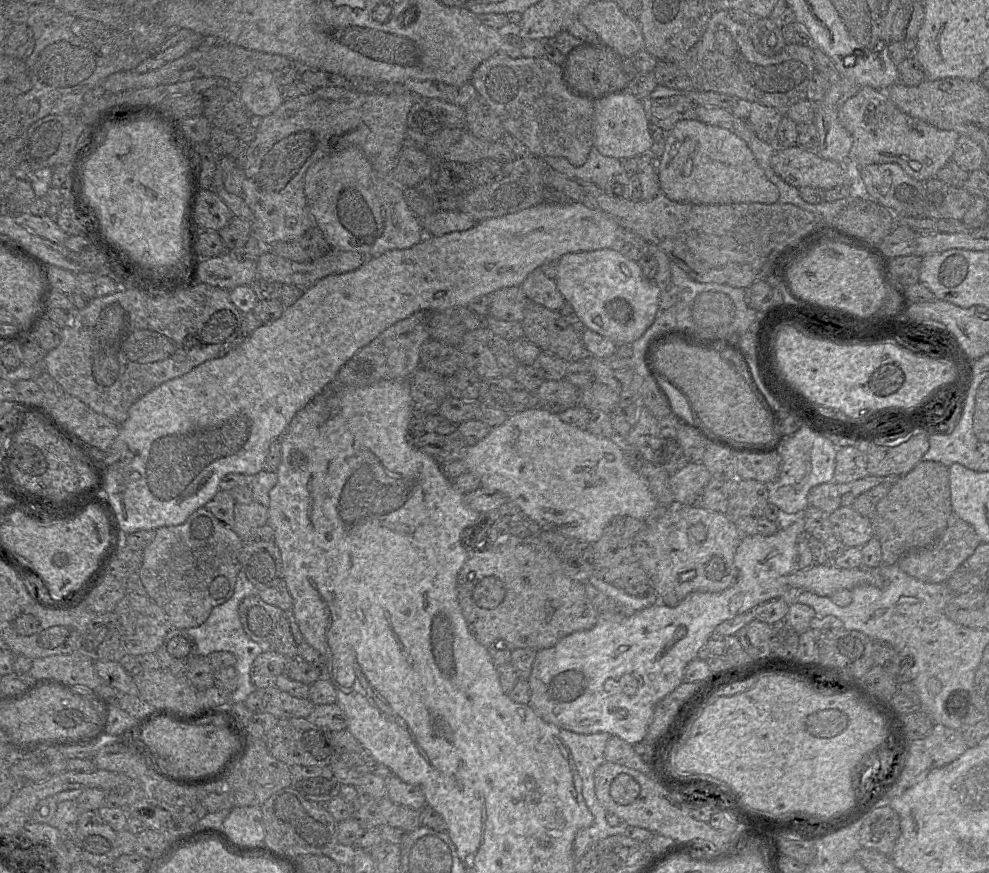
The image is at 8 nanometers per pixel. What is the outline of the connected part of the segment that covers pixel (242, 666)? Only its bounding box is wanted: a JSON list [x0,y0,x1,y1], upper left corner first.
[187,569,265,704]

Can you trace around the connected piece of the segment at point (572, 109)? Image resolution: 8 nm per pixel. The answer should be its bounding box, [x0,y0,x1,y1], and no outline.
[470,52,594,167]

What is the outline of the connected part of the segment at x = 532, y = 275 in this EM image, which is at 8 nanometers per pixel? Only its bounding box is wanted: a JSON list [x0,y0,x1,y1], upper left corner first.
[519,268,566,311]

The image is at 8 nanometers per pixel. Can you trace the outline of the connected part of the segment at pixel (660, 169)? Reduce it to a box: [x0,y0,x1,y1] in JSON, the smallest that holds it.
[656,119,778,204]

